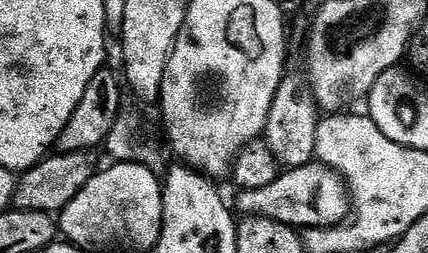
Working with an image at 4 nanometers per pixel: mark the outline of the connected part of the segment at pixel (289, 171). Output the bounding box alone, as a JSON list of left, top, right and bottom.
[238,160,337,228]

